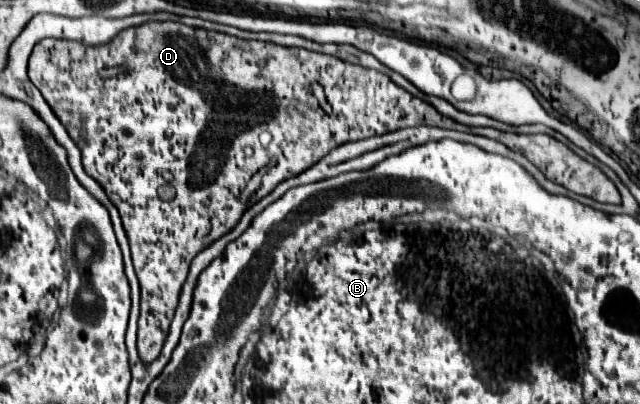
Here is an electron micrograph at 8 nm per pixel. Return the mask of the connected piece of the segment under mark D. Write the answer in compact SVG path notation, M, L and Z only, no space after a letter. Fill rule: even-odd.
M179 22L139 24L119 32L109 44L99 46L45 38L33 48L29 58L29 78L81 148L85 172L105 188L109 200L121 214L135 274L141 284L137 350L143 364L151 364L163 348L181 286L195 254L229 232L241 214L251 204L267 196L279 182L301 174L339 144L419 124L453 128L505 142L511 150L521 152L537 164L551 182L557 182L575 194L607 204L621 202L615 184L595 164L583 160L567 144L547 134L523 136L503 134L495 128L469 128L439 114L431 104L411 96L381 72L303 48L241 40L213 30L183 26ZM105 68L121 68L121 72L115 76L101 76L99 72ZM313 84L323 88L329 104L327 108L315 98L311 90ZM261 132L271 134L271 142L267 146L259 142ZM245 146L253 148L253 156L243 154ZM165 170L173 174L171 184L177 190L173 200L161 200L157 194L159 186L165 182Z

